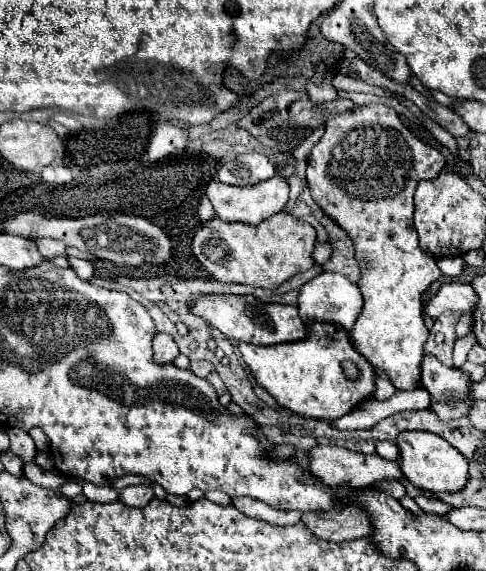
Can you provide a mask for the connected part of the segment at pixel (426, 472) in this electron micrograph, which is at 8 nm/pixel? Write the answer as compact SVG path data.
M405 431L399 433L397 445L401 451L401 471L409 483L423 491L431 493L457 493L465 487L467 477L467 459L457 451L451 443L441 439L435 433L421 433L421 431Z

